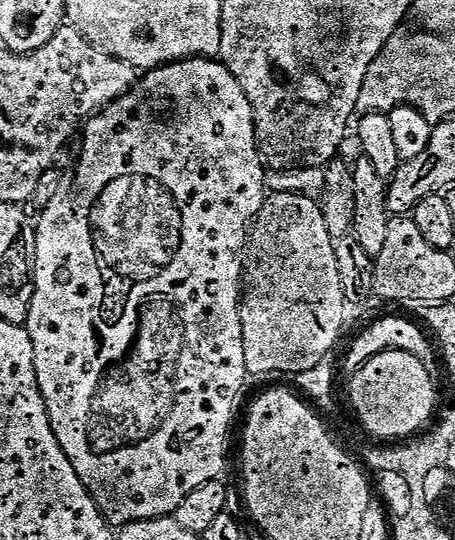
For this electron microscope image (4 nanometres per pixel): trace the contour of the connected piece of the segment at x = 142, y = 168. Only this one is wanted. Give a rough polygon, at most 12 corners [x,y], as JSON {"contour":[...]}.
{"contour":[[225,63],[147,70],[24,324],[107,516],[226,467],[268,198]]}

